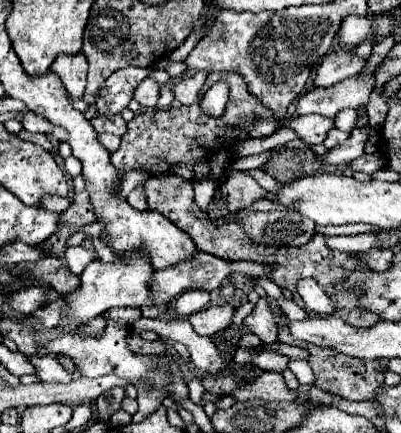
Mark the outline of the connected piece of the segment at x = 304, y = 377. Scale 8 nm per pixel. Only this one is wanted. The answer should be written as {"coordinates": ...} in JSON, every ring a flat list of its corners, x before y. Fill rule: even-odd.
{"coordinates":[[290,360,288,370,294,372,294,376,298,378,300,384,314,384,314,374,312,374,306,360]]}

